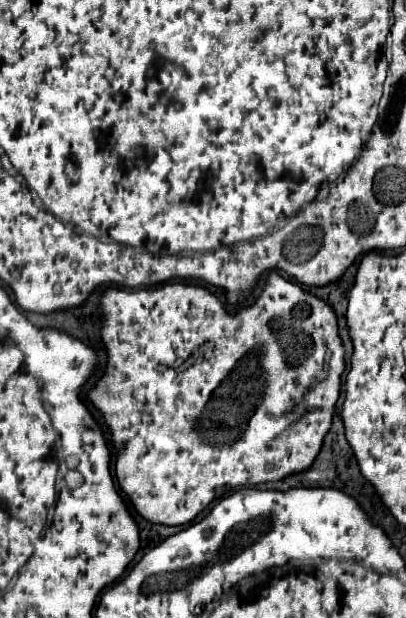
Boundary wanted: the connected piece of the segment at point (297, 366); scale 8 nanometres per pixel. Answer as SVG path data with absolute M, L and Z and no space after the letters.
M271 271L255 303L239 307L235 311L229 311L225 303L207 287L191 283L165 283L151 289L107 287L99 299L99 315L101 315L101 341L107 351L107 365L103 375L91 385L87 399L101 413L111 447L117 449L115 475L119 481L119 489L129 497L133 509L145 521L157 525L187 525L215 499L217 487L227 485L235 489L245 485L281 481L289 475L301 473L311 467L311 463L319 455L323 437L331 429L335 403L341 391L341 375L345 371L345 347L339 337L337 317L331 305L325 303L321 297L301 289L299 285Z

